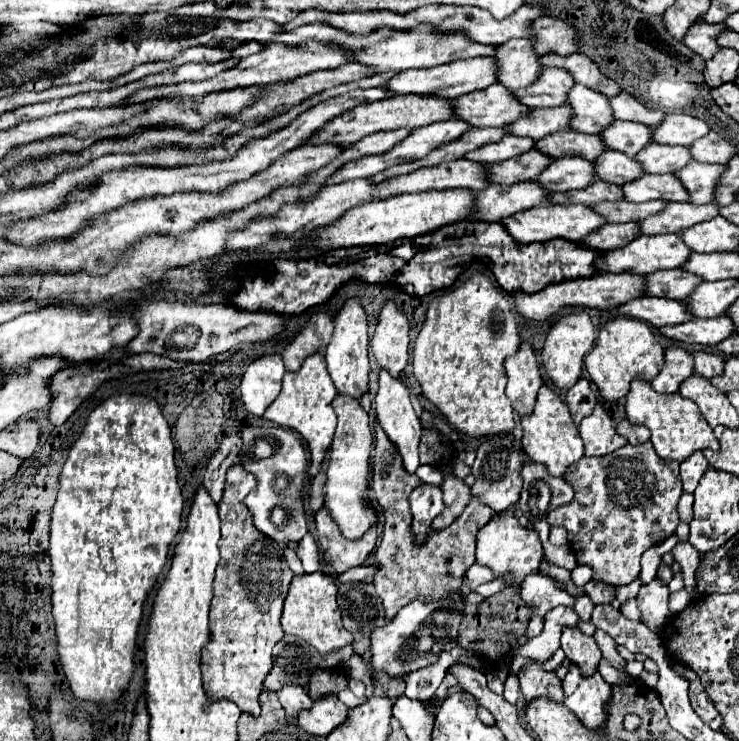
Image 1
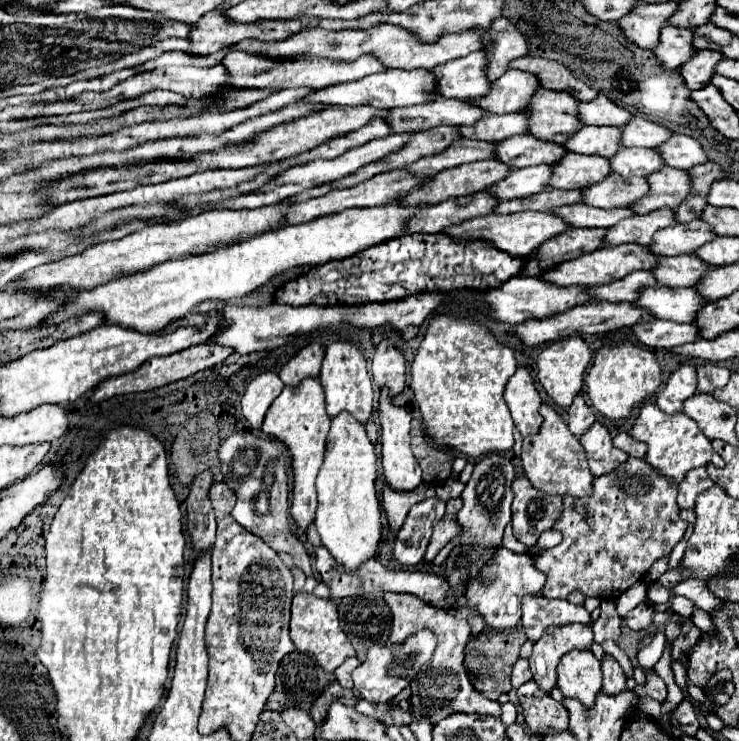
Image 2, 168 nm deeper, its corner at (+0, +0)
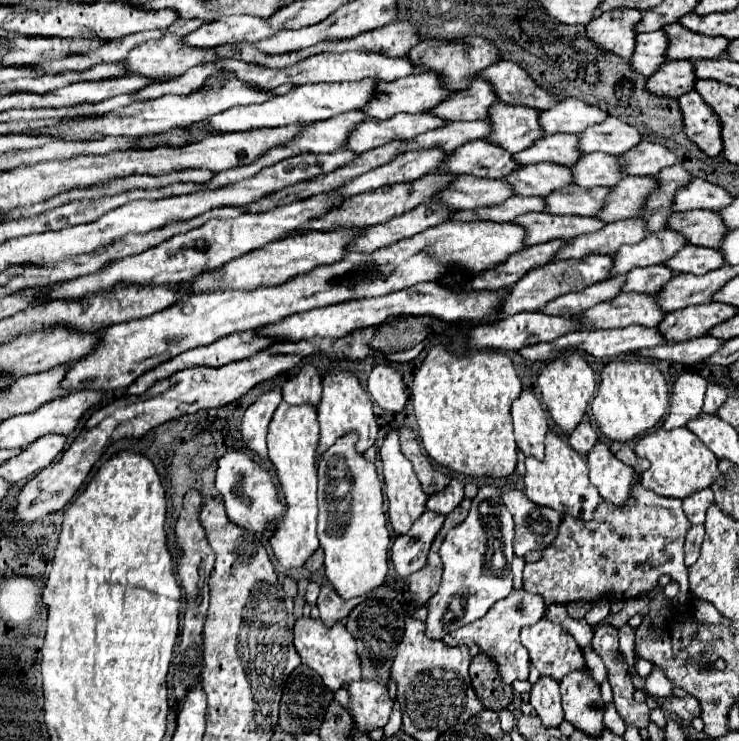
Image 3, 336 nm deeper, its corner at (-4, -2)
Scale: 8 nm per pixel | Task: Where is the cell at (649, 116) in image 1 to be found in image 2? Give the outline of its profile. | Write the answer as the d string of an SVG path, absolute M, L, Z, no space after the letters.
M596 95L592 101L578 105L578 119L582 125L622 125L628 123L633 117L628 111L622 111L622 107L610 103L606 95Z

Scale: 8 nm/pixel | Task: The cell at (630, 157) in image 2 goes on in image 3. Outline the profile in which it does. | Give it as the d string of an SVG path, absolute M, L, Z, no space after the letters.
M588 153L574 167L574 183L580 187L614 187L618 179L624 179L626 173L618 169L618 155L608 153Z

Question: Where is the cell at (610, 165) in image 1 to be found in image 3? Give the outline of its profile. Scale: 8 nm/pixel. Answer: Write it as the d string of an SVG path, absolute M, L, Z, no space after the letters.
M550 163L524 165L518 171L510 173L506 179L514 187L516 195L536 195L536 197L546 197L546 193L552 193L554 189L572 185L570 167Z

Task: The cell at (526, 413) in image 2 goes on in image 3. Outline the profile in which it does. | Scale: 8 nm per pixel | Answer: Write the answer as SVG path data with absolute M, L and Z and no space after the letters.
M524 387L518 399L512 403L514 435L518 449L528 457L544 457L544 439L548 433L548 417L530 387Z

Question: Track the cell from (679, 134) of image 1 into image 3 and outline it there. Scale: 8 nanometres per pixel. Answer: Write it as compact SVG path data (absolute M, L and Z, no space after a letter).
M608 117L604 123L594 125L580 133L580 151L582 153L602 151L602 153L622 155L626 153L626 149L632 149L640 141L642 139L638 129L626 125L624 121L618 121L616 117Z

